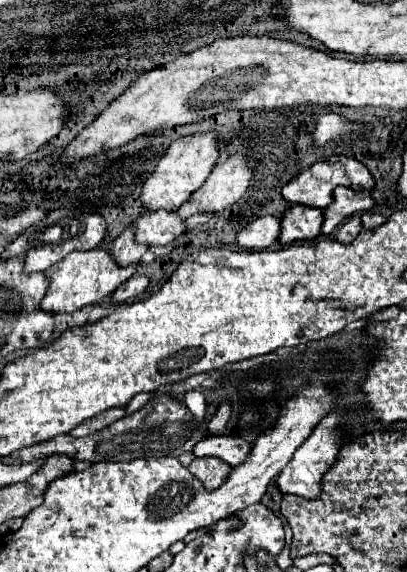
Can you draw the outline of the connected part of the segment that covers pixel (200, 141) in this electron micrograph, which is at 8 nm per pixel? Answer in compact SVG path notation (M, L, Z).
M215 132L193 134L193 136L175 140L167 148L165 156L159 160L155 170L151 172L151 176L143 182L141 196L139 196L143 208L145 210L167 210L167 212L179 210L179 206L185 204L189 200L189 196L207 180L217 158L219 158L219 152L217 152L217 134Z

